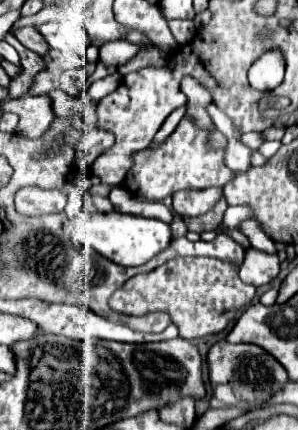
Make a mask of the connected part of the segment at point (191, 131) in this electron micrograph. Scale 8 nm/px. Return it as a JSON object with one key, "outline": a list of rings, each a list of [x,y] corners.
{"outline":[[[184,117],[176,131],[160,143],[156,149],[144,149],[134,153],[134,165],[126,173],[122,187],[136,197],[146,201],[164,201],[182,189],[206,189],[210,183],[224,187],[236,175],[224,161],[224,149],[208,149],[208,139],[216,131],[214,125],[210,129],[200,129],[194,125],[190,117]]]}

